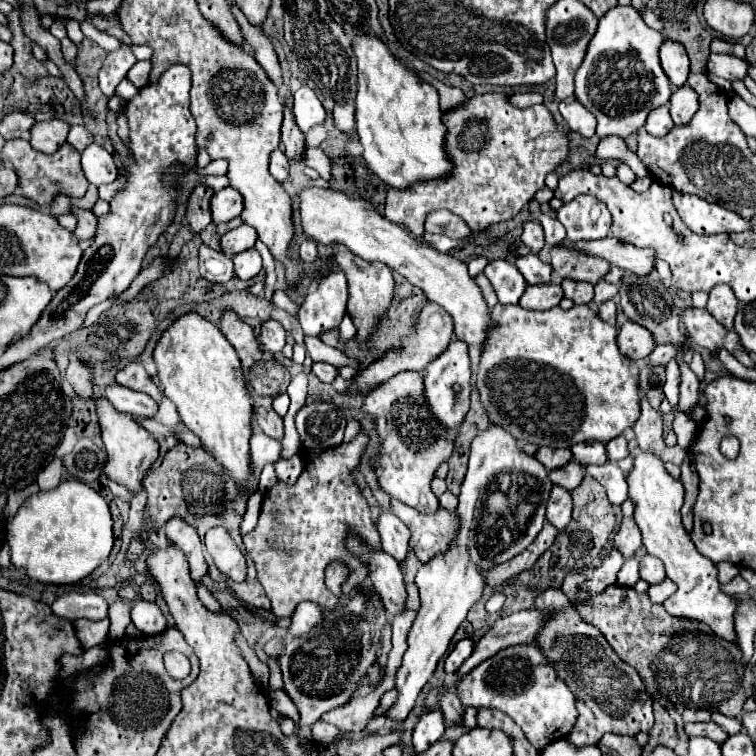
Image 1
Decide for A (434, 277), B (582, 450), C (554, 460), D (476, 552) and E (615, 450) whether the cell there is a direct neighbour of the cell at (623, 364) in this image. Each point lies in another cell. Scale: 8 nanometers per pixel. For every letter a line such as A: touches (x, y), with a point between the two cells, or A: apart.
A: touches (488, 329)
B: touches (588, 441)
C: touches (554, 447)
D: touches (507, 431)
E: touches (613, 438)

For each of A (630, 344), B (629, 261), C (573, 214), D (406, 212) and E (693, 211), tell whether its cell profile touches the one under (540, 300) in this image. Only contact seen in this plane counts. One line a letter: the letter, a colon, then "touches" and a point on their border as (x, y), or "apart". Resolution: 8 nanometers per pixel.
A: apart
B: apart
C: apart
D: apart
E: apart

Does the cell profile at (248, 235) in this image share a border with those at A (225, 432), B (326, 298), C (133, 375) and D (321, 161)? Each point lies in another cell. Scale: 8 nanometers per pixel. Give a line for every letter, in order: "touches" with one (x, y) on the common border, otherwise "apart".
A: apart
B: apart
C: apart
D: apart

